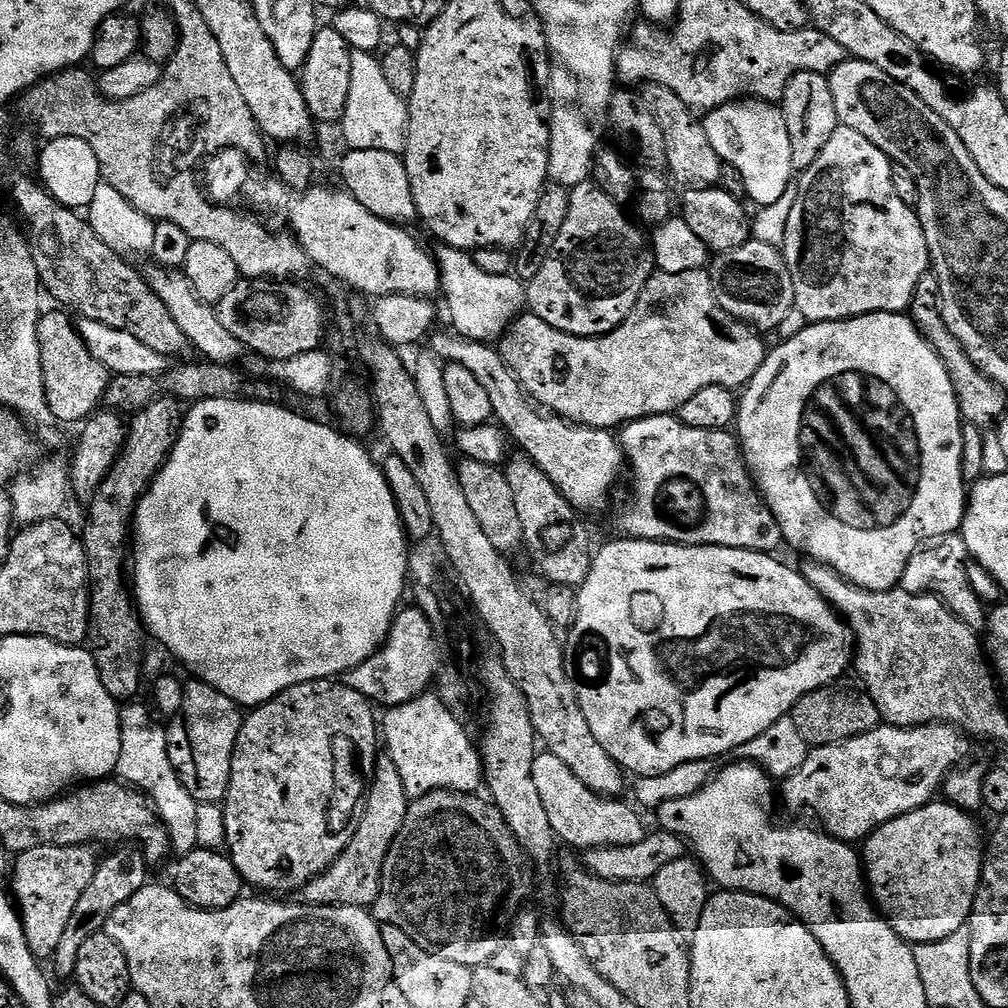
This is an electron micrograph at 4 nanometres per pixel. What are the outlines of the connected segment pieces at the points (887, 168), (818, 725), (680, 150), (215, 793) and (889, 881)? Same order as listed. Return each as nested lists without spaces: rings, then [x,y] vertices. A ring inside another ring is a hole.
[[[843,126],[834,130],[830,142],[814,158],[810,167],[802,173],[799,173],[795,181],[797,186],[797,198],[794,199],[794,210],[790,210],[790,222],[786,222],[786,238],[782,245],[784,261],[790,270],[790,278],[794,282],[794,298],[796,299],[795,311],[804,315],[805,321],[814,324],[825,324],[827,320],[852,320],[855,316],[865,316],[875,312],[899,312],[907,313],[912,306],[914,290],[918,286],[918,278],[922,274],[930,271],[928,263],[928,247],[926,246],[926,234],[922,234],[920,219],[916,216],[916,210],[913,205],[902,202],[898,198],[898,193],[894,190],[894,178],[892,177],[893,163],[889,160],[886,153],[878,150],[870,138],[862,138],[858,130],[850,130]]]
[[[829,686],[814,690],[803,696],[791,710],[790,715],[794,726],[798,726],[798,734],[802,734],[802,738],[812,748],[846,742],[850,738],[879,728],[882,723],[878,706],[874,706],[867,692],[859,687],[856,687],[857,689],[840,687]]]
[[[645,84],[642,95],[646,106],[650,106],[650,114],[658,118],[658,126],[662,126],[662,138],[666,140],[667,171],[672,172],[671,179],[684,184],[685,189],[714,188],[719,185],[722,174],[722,161],[720,156],[710,146],[710,138],[706,138],[706,130],[701,117],[674,94],[674,90],[666,90],[661,84]]]
[[[193,679],[184,684],[184,701],[179,715],[171,717],[167,725],[170,762],[186,790],[196,799],[197,805],[219,805],[230,786],[230,770],[234,746],[242,723],[242,709],[226,694],[214,686]]]
[[[933,802],[914,810],[910,814],[902,814],[890,822],[886,822],[881,828],[874,829],[862,844],[862,863],[866,873],[866,883],[868,891],[880,913],[888,924],[901,938],[907,940],[909,944],[929,944],[930,942],[942,942],[942,938],[950,938],[958,930],[966,927],[968,919],[972,917],[972,903],[976,897],[976,892],[980,889],[980,871],[984,865],[984,850],[986,847],[985,833],[980,833],[980,828],[976,825],[977,817],[971,812],[954,806],[947,802]]]

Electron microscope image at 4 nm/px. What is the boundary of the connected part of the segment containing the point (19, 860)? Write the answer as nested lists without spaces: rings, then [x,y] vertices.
[[[91,844],[34,846],[15,857],[10,874],[10,892],[18,905],[20,919],[24,921],[30,950],[41,961],[48,962],[55,957],[58,942],[62,942],[62,934],[66,934],[66,926],[74,915],[78,901],[96,873],[96,852],[97,849]]]

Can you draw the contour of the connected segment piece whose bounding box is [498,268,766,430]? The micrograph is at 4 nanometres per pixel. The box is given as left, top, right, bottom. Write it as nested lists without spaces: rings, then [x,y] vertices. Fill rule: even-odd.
[[[699,268],[682,274],[653,271],[626,322],[610,334],[571,336],[562,330],[554,330],[554,326],[542,322],[542,318],[521,314],[500,337],[498,351],[508,369],[516,375],[520,387],[541,409],[572,424],[616,430],[647,416],[679,413],[680,407],[706,386],[743,389],[764,361],[766,347],[760,339],[762,336],[757,329],[735,320],[718,306],[712,277]]]

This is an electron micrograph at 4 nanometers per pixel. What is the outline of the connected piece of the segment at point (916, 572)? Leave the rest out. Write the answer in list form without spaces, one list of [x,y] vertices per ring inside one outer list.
[[[951,532],[938,538],[930,538],[921,544],[910,562],[906,562],[906,570],[902,574],[899,587],[914,594],[937,596],[958,619],[966,622],[966,626],[980,630],[988,621],[988,612],[972,585],[968,564],[970,565],[970,557],[963,535]]]

